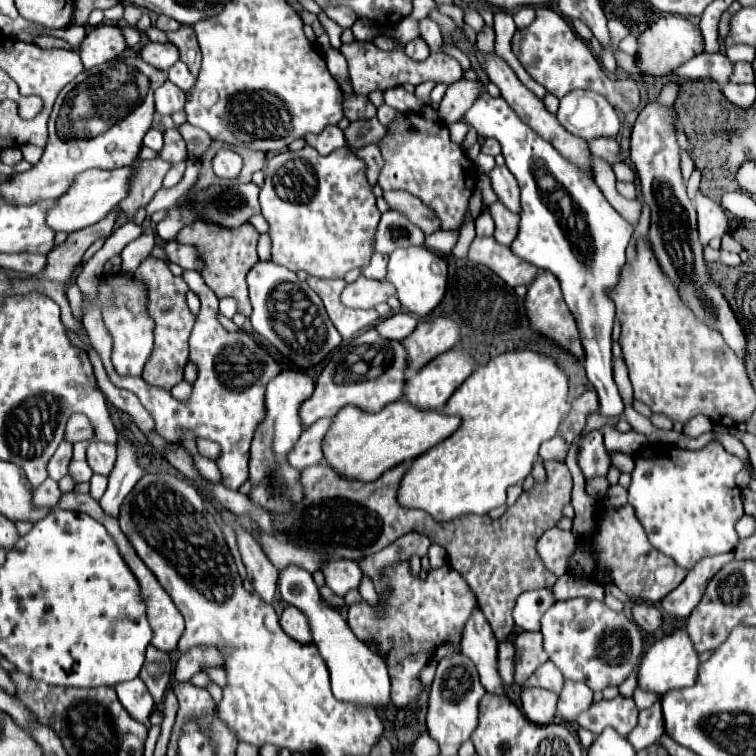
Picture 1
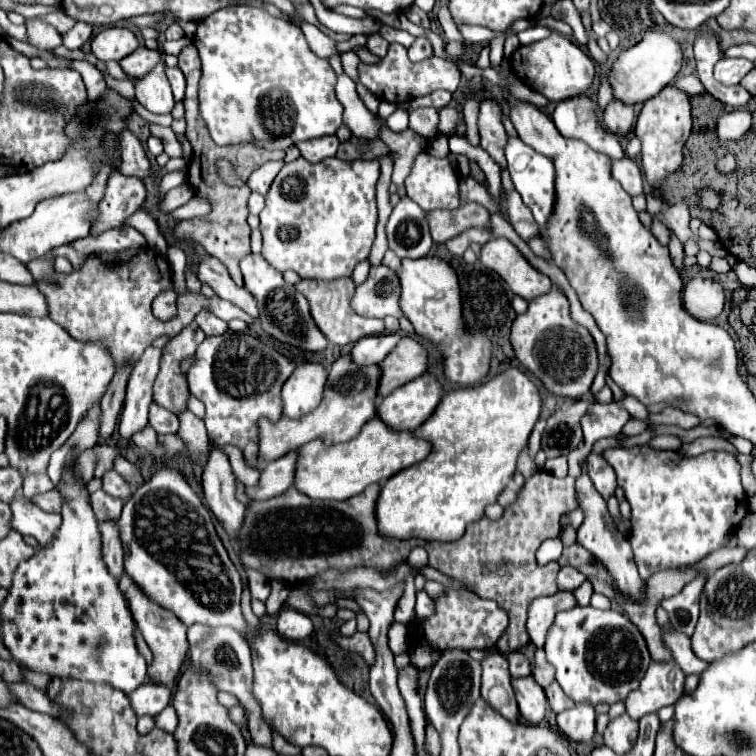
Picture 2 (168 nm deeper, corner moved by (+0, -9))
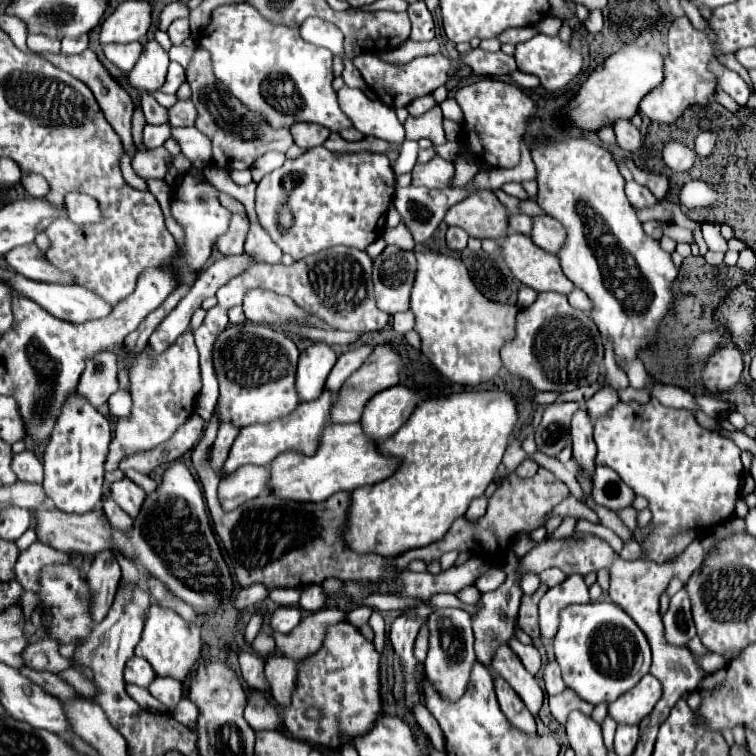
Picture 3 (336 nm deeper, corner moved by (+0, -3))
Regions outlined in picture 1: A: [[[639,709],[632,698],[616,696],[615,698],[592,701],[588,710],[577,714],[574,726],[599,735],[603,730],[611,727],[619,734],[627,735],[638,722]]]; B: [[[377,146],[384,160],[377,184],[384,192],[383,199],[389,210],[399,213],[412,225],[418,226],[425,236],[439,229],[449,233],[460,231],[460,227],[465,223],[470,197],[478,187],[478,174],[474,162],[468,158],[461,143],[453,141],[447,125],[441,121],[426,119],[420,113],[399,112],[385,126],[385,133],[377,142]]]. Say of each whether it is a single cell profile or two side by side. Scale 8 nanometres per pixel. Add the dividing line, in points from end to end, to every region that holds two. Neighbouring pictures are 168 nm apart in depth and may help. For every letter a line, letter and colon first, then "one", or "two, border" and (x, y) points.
A: one
B: two, border (384, 192), (386, 190), (402, 190), (417, 197), (431, 211), (438, 222), (439, 228)

